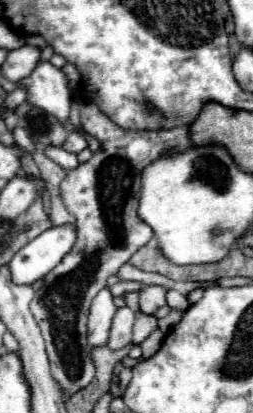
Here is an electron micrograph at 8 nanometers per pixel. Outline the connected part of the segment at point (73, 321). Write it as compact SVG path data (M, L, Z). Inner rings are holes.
M79 95L81 101L81 123L87 133L91 133L99 141L99 151L91 155L89 161L81 163L79 167L67 171L67 177L61 181L61 199L71 215L77 219L77 241L73 249L63 257L63 261L43 279L43 287L35 293L31 301L31 313L41 327L47 357L51 363L51 373L61 385L65 397L71 393L87 387L95 375L95 367L91 361L91 347L87 345L87 315L91 299L105 287L109 275L115 275L121 265L125 265L131 255L143 247L151 237L151 227L143 225L137 217L139 205L139 185L141 185L141 171L163 153L163 149L183 149L183 145L191 145L191 127L175 127L175 129L159 129L159 131L125 131L117 127L95 103L89 103L85 95Z

